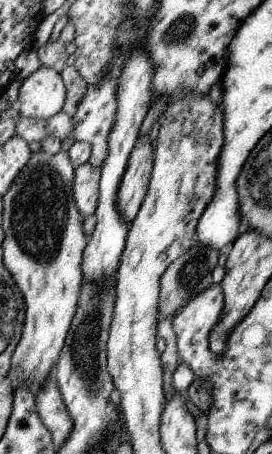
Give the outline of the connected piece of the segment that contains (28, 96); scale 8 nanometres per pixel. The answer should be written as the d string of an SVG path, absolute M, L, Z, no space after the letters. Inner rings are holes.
M41 66L22 82L16 109L22 116L47 120L62 111L66 85L61 73Z

